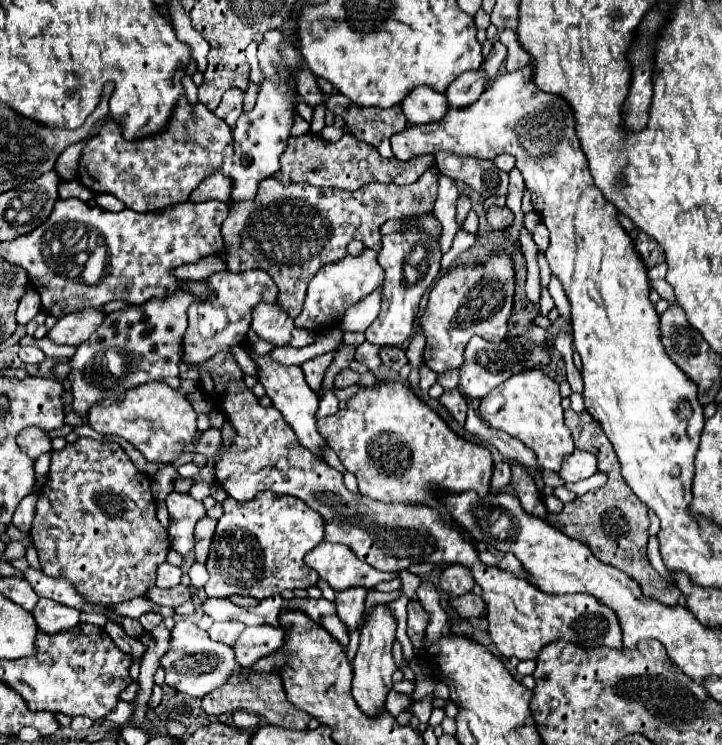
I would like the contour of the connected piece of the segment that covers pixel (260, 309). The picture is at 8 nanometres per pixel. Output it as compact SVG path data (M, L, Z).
M260 302L252 310L252 328L262 340L276 346L288 346L294 330L294 320L282 310L280 304Z

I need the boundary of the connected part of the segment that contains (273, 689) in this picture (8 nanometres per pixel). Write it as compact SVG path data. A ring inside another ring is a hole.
M254 672L250 676L232 676L224 686L208 692L204 698L202 698L202 710L206 714L224 714L224 712L234 712L234 710L248 710L248 712L254 712L262 718L266 718L270 724L274 726L284 726L284 728L306 728L308 726L308 720L310 716L306 712L302 712L300 708L292 706L288 700L286 700L286 692L282 688L282 680L276 672Z

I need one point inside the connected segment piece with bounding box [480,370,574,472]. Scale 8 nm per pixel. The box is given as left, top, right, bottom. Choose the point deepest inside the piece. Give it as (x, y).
(529, 409)

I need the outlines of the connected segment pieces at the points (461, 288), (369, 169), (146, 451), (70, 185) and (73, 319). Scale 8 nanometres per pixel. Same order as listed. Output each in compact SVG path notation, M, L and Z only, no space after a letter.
M496 252L486 264L460 264L454 266L448 274L444 274L432 288L428 308L420 318L420 328L426 334L426 348L424 348L424 364L434 372L446 372L452 368L462 366L464 362L464 348L472 336L482 336L488 342L502 342L506 338L508 318L514 306L514 262L508 254Z
M308 132L298 138L290 138L286 144L286 150L282 154L282 164L278 174L274 174L280 182L302 182L312 186L328 186L328 188L340 188L340 190L358 190L364 184L370 182L392 182L392 184L412 184L416 182L432 164L432 154L414 156L412 160L396 160L396 158L382 158L376 148L370 144L364 144L356 140L352 134L342 136L338 142L324 142L318 134Z
M148 382L136 386L124 394L120 404L94 404L88 410L88 424L100 434L122 436L150 462L158 464L170 464L174 458L178 458L184 452L184 448L194 444L198 432L196 412L190 406L186 394L180 390L172 390L164 382Z
M79 180L61 181L58 185L58 194L61 199L75 197L85 202L94 197L94 193L90 192Z
M86 308L82 312L74 312L60 318L48 336L54 344L80 346L98 330L104 318L106 318L106 312L96 308Z

